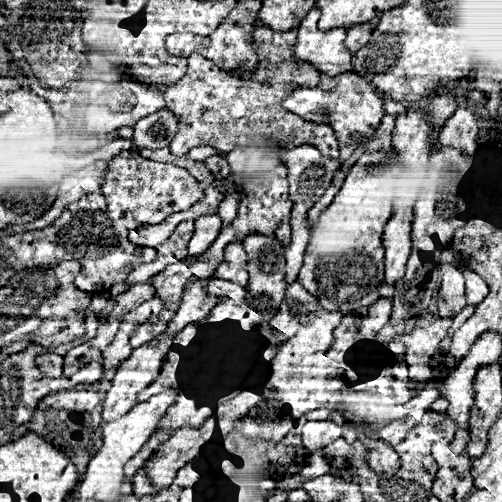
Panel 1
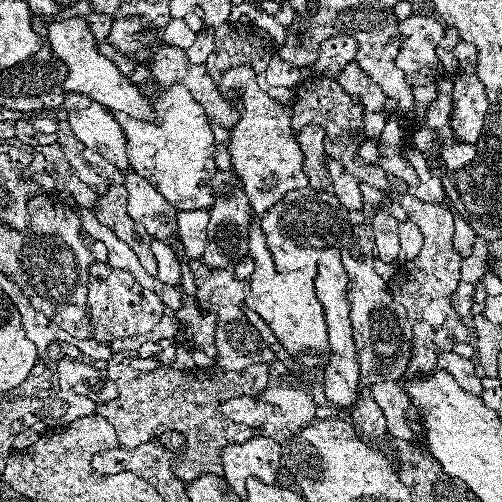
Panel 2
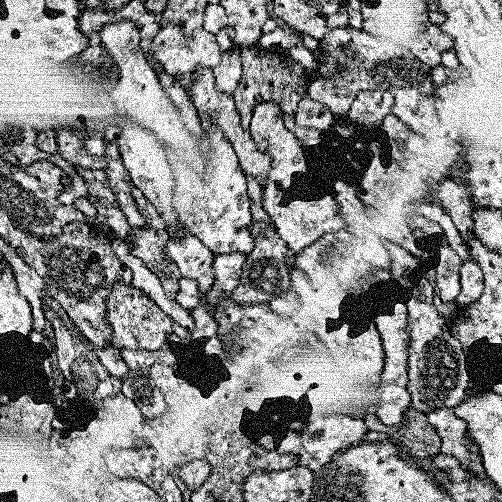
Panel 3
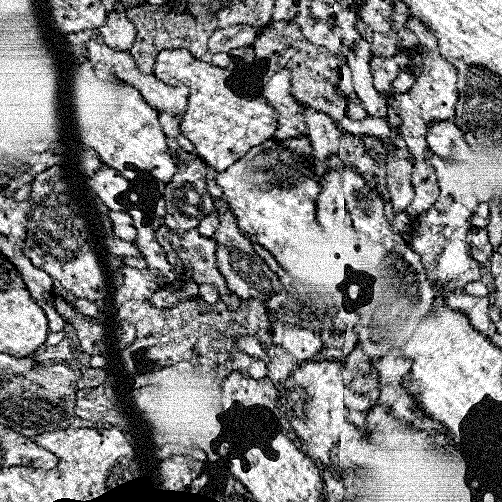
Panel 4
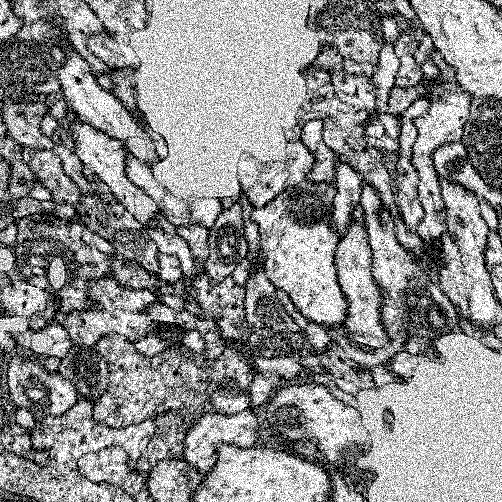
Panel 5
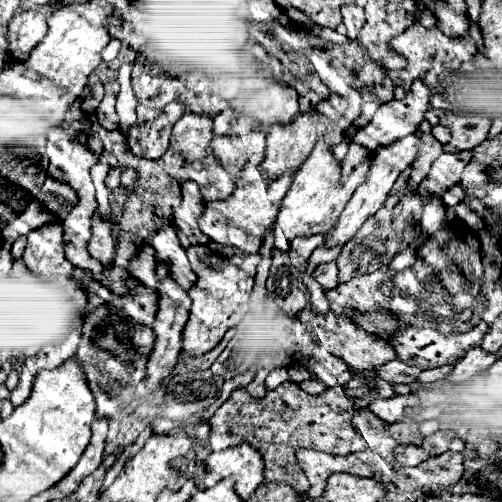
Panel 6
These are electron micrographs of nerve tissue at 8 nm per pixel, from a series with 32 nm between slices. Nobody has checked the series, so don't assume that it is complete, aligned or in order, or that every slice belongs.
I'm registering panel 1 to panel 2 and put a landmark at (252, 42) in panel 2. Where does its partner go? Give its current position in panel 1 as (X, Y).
(279, 460)

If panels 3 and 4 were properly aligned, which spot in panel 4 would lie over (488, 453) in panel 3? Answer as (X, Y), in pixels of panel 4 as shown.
(432, 391)

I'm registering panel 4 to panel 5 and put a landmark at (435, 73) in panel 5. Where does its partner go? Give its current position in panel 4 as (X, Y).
(412, 42)

